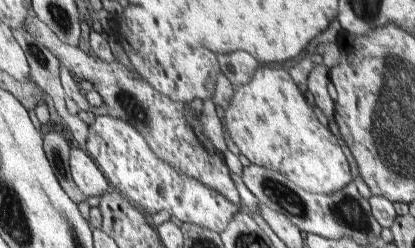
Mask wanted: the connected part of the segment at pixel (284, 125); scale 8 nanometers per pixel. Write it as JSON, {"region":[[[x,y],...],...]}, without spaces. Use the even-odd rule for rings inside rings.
{"region":[[[260,65],[248,84],[234,87],[234,98],[224,111],[226,132],[251,164],[281,172],[308,192],[334,194],[352,184],[355,170],[312,108],[309,94],[302,94],[288,70]]]}

